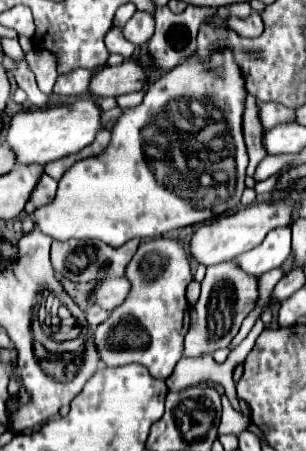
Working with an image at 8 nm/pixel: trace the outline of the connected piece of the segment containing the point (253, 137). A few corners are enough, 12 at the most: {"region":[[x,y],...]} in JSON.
{"region":[[245,100],[243,138],[249,152],[247,176],[265,156],[263,126],[257,118],[257,100]]}

